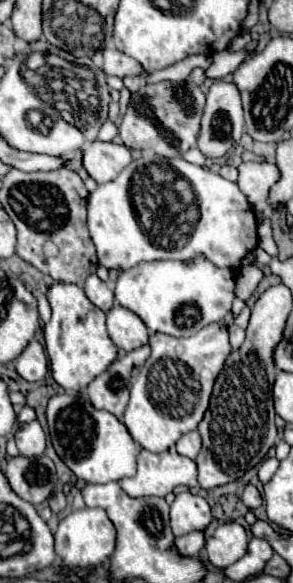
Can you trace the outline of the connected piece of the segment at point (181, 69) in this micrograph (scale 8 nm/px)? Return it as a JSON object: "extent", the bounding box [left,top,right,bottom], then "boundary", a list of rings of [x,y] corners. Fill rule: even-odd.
{"extent":[146,55,206,83],"boundary":[[[202,55],[189,56],[188,59],[172,65],[172,67],[168,67],[168,69],[162,69],[162,71],[156,71],[152,75],[146,75],[146,81],[148,83],[156,83],[156,81],[180,83],[180,81],[186,81],[190,77],[190,71],[196,67],[206,67]]]}

